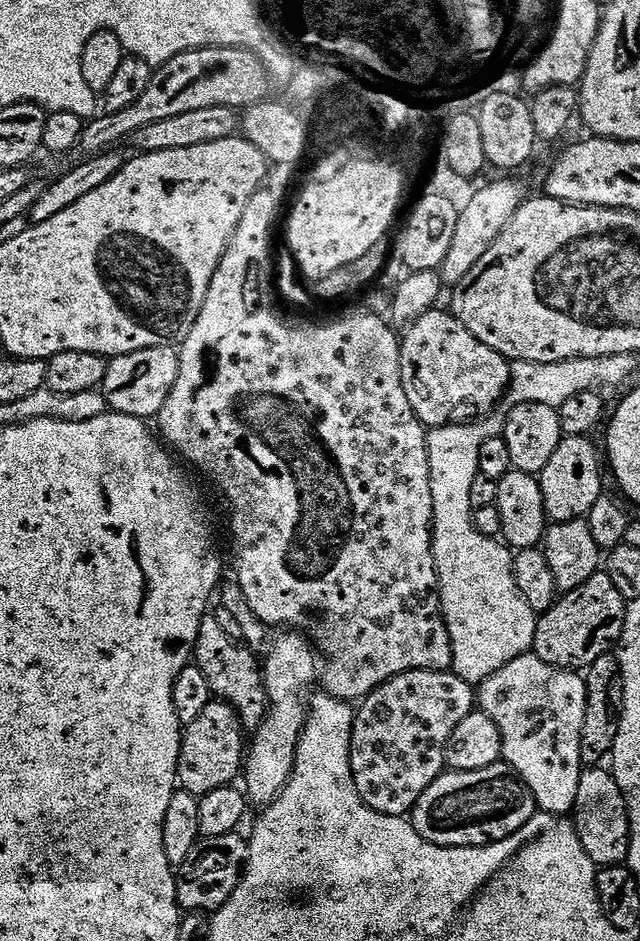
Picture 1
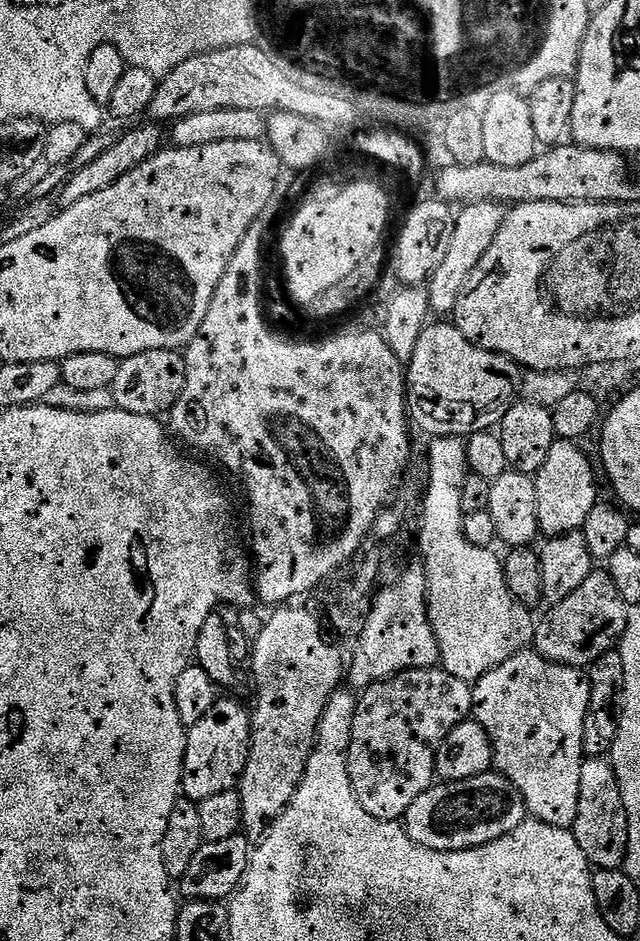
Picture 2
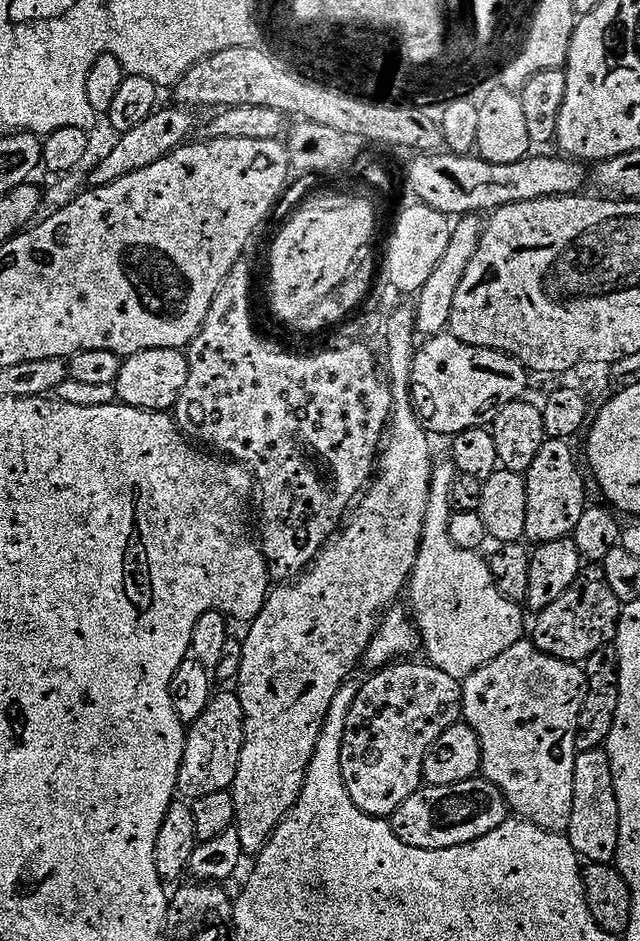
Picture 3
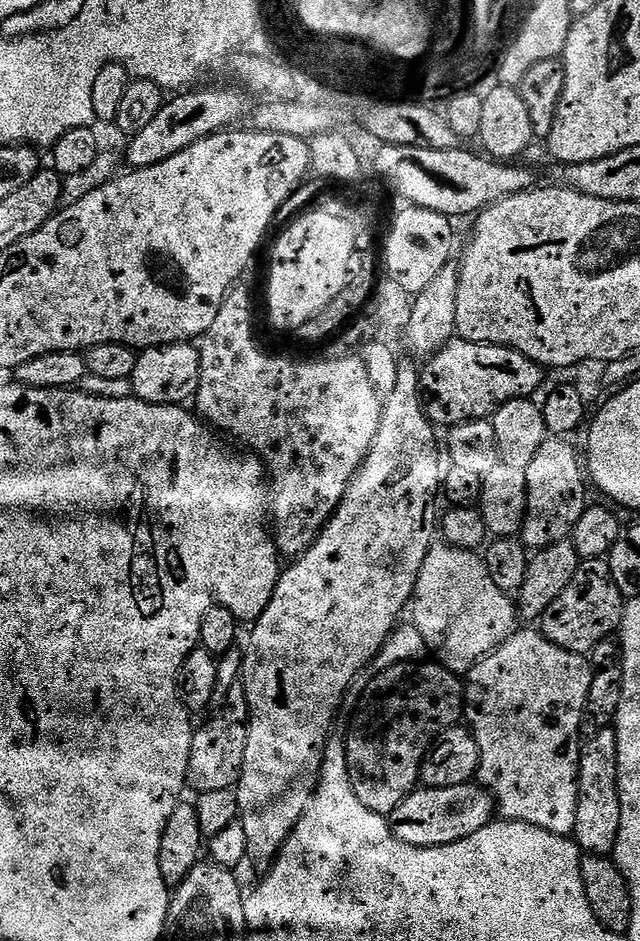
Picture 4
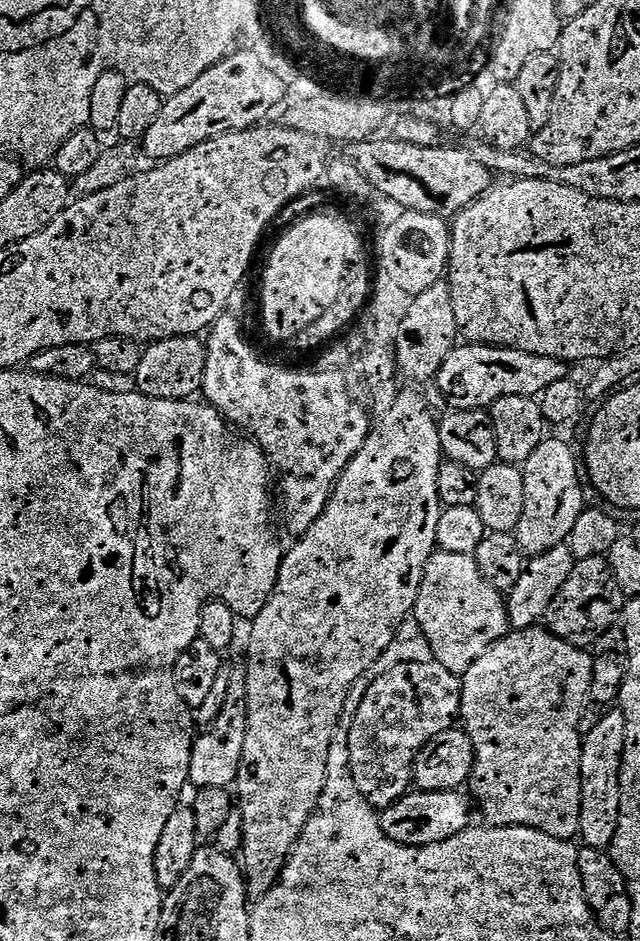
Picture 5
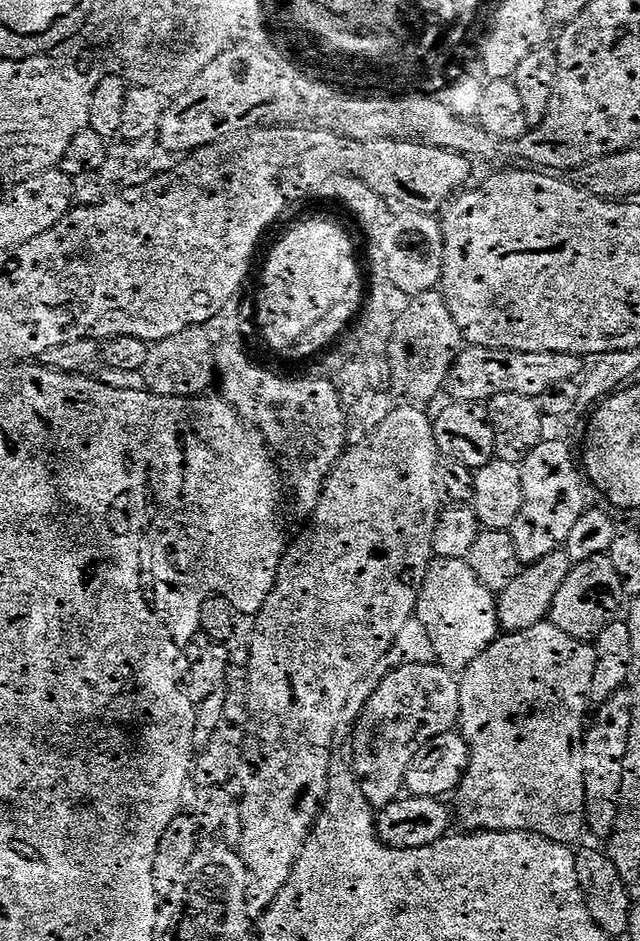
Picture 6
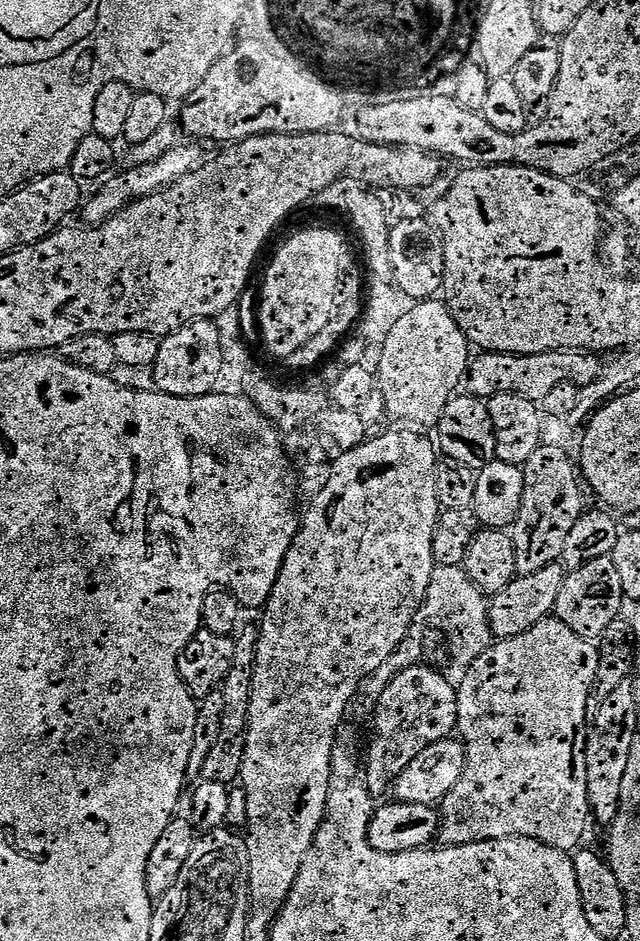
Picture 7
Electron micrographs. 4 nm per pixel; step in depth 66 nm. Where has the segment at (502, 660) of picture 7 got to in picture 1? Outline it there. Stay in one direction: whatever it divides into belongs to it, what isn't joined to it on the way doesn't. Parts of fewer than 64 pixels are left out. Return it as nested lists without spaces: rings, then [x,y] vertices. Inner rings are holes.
[[[525,654],[506,662],[506,666],[482,681],[478,688],[479,711],[490,717],[500,731],[503,763],[509,764],[534,794],[537,809],[552,816],[567,817],[576,806],[582,771],[580,743],[587,701],[588,682],[579,671],[550,666],[535,654]]]

